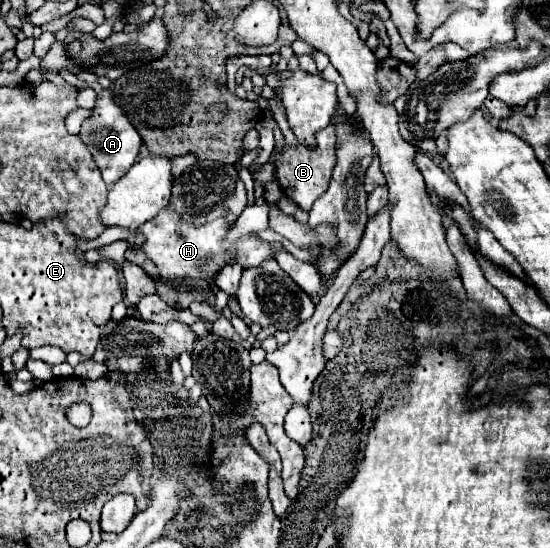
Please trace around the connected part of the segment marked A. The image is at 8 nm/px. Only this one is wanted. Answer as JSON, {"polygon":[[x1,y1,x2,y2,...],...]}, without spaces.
{"polygon":[[102,90,98,94,94,114,88,120,84,120,82,130,80,130,80,138,84,140,84,144,92,152,94,162,98,164,102,178,106,180,108,186,118,182,130,170,130,166,138,160,140,148,142,148,142,138,136,134,136,130,132,128,128,118,122,114,122,110,112,102,110,90]]}

